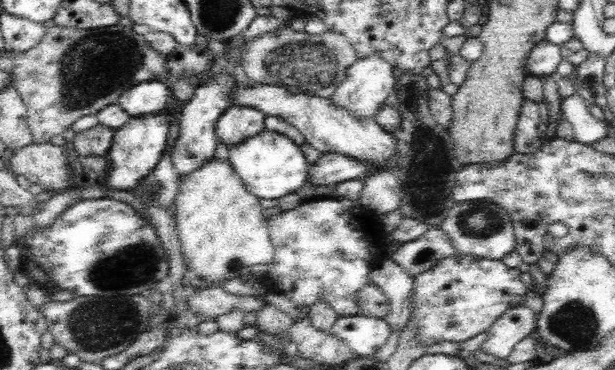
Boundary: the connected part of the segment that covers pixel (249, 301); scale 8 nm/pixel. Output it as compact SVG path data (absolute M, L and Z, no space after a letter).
M221 286L197 289L188 299L190 309L203 321L215 321L216 317L225 315L225 313L229 313L233 309L240 309L244 313L248 311L258 313L264 303L263 297L229 294Z

